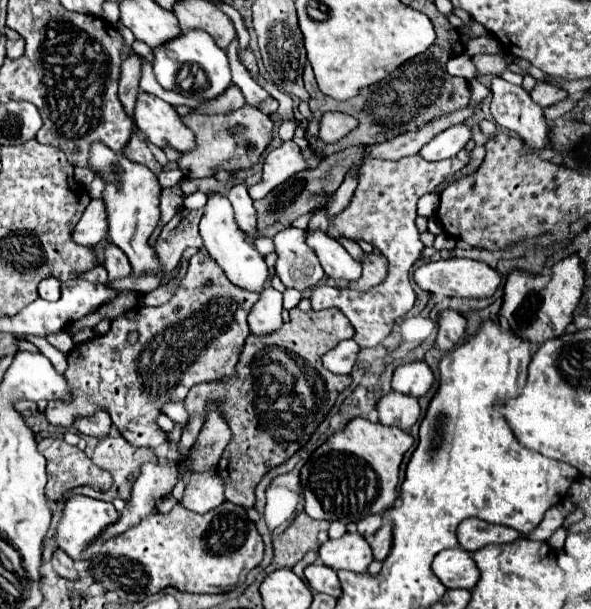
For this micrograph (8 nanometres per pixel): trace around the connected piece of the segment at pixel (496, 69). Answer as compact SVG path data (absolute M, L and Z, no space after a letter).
M476 55L472 57L472 63L476 65L478 75L500 75L512 59L512 55Z

